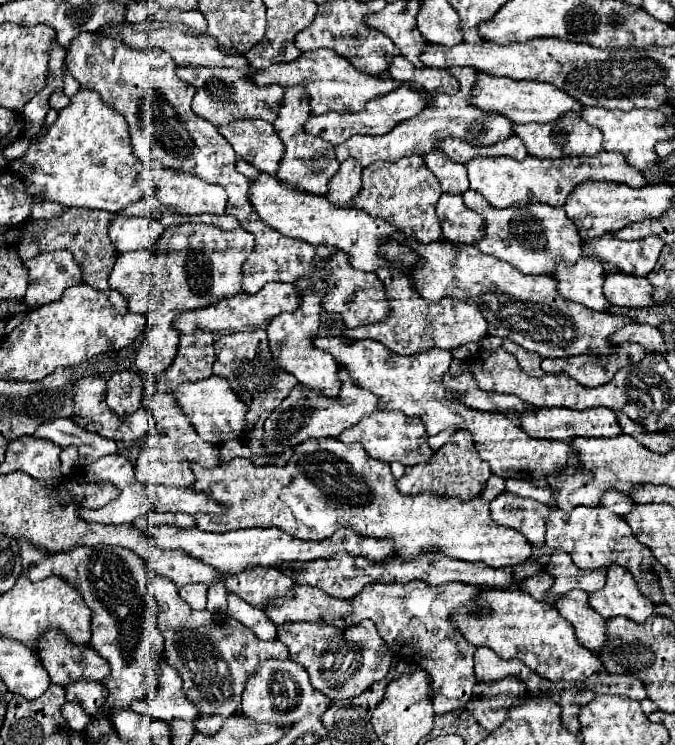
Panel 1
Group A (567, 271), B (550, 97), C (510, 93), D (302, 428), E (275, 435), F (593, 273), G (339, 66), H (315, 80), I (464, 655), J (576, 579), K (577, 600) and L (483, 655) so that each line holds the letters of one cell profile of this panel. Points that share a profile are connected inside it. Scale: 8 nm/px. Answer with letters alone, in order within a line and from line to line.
A F
B C
D E
G H
I
J
K
L

